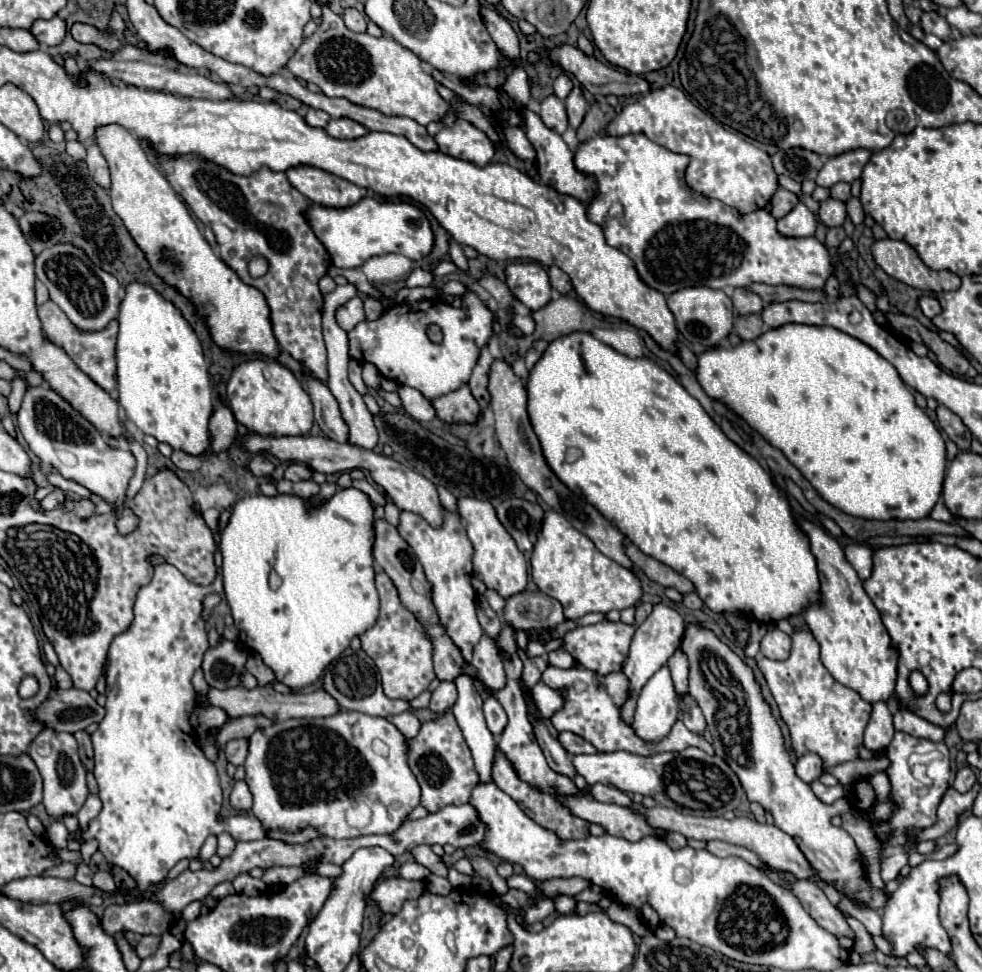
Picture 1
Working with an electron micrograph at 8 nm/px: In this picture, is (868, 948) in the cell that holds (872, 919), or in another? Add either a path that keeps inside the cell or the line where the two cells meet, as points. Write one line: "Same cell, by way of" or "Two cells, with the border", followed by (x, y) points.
Two cells, with the border (848, 915), (857, 918), (866, 927), (866, 930), (868, 930), (868, 932), (870, 932), (870, 934), (873, 936)

